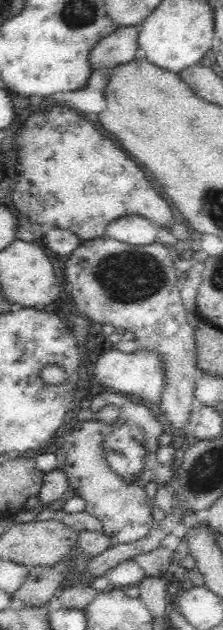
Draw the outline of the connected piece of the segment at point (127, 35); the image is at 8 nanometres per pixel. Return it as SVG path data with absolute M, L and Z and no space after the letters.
M119 26L91 50L89 55L91 68L93 70L113 68L140 56L138 33L138 26Z

